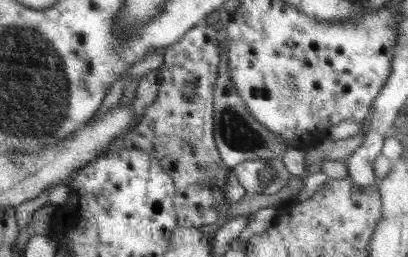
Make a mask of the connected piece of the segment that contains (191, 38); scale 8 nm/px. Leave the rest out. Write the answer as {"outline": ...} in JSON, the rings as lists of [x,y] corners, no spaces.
{"outline":[[[202,21],[191,27],[180,41],[165,47],[164,64],[159,68],[162,74],[160,93],[155,103],[146,108],[144,119],[136,125],[134,131],[123,137],[126,149],[140,149],[155,157],[160,162],[160,167],[171,175],[175,188],[173,205],[177,227],[201,227],[214,224],[218,219],[218,204],[227,198],[226,184],[231,168],[222,161],[213,135],[213,88],[219,74],[220,63],[216,33],[216,25]]]}

